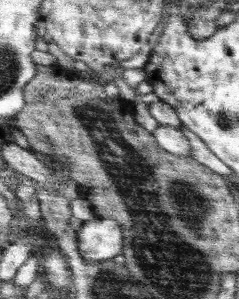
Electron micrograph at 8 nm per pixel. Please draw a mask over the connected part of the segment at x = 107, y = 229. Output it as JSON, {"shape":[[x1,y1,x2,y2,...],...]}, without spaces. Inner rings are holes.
{"shape":[[100,217,83,226,76,233,77,248,86,263,100,263,121,253,123,247,123,231,119,222,112,217]]}

